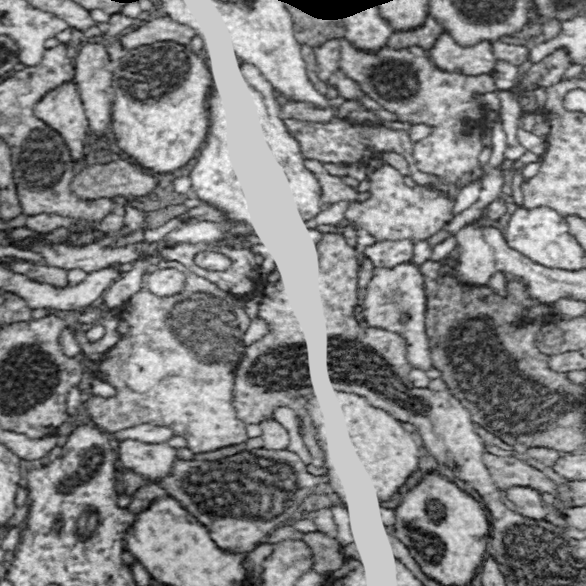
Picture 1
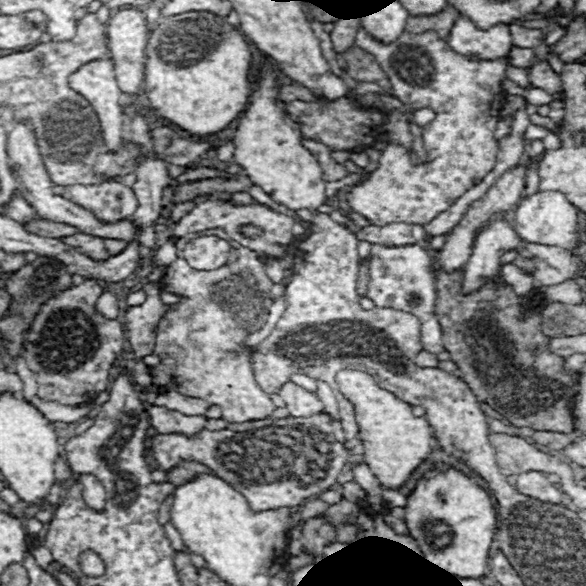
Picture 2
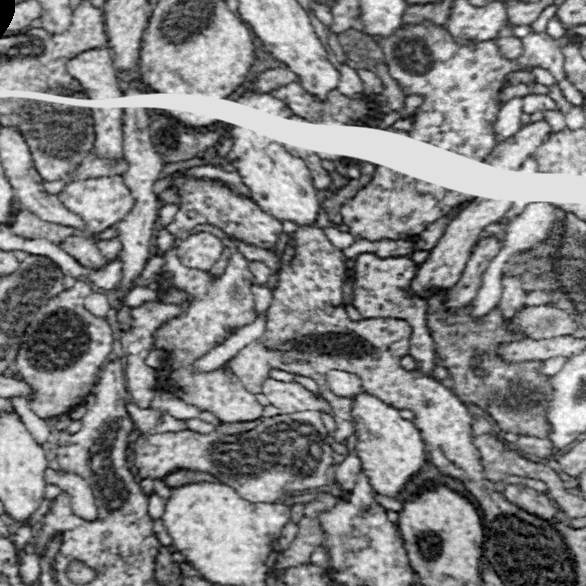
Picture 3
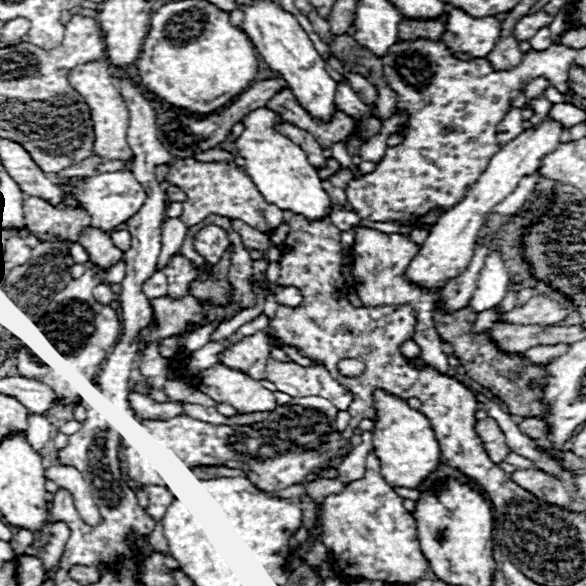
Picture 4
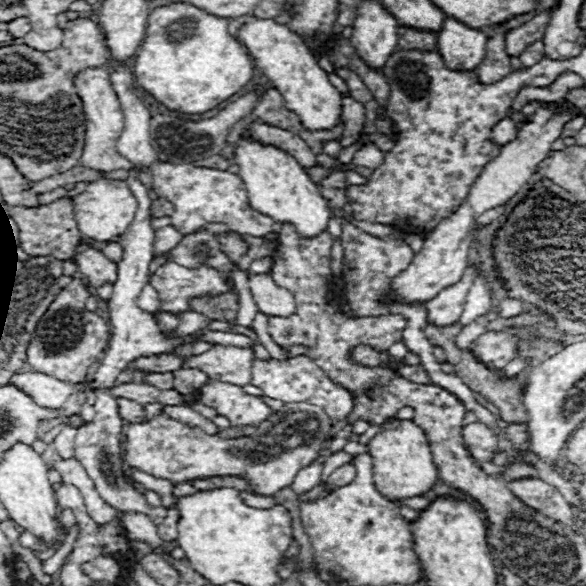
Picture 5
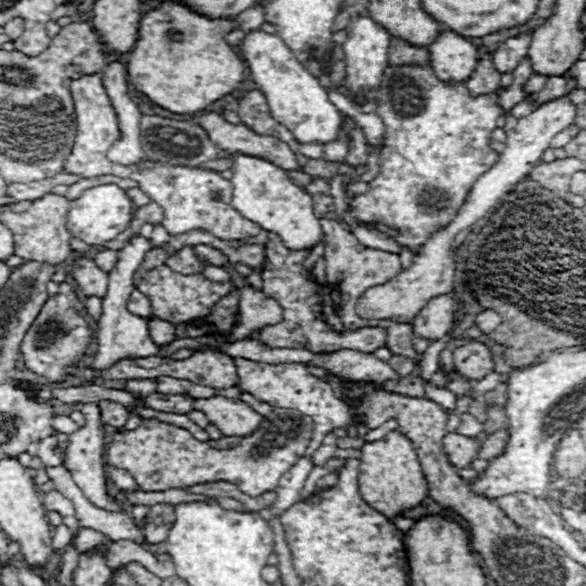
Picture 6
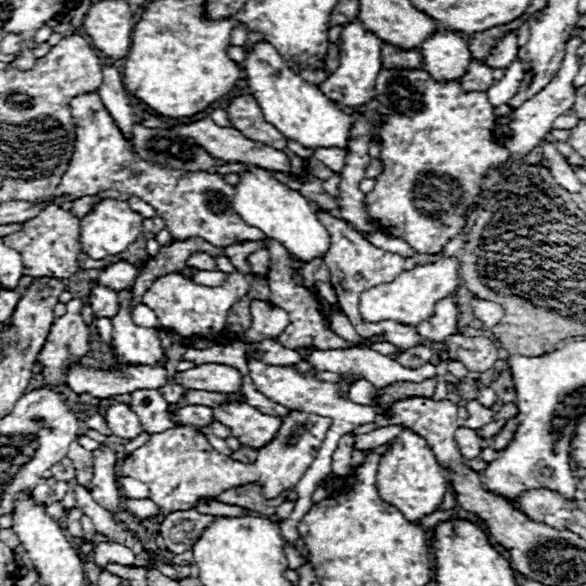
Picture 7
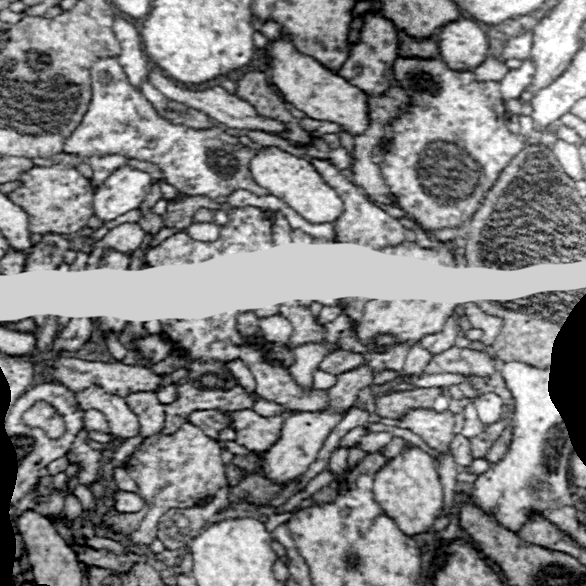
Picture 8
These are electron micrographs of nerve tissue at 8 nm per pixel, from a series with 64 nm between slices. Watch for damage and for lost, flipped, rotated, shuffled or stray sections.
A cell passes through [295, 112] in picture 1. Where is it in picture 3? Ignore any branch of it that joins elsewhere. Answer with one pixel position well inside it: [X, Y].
[263, 83]

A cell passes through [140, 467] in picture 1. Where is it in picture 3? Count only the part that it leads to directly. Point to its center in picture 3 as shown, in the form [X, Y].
[147, 421]

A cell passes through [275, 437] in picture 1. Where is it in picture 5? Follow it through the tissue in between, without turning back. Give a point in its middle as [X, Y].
[298, 380]

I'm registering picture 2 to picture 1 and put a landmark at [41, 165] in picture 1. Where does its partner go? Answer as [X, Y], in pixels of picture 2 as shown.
[71, 135]

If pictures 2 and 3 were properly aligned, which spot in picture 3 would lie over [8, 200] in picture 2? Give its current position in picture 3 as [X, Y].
[0, 198]

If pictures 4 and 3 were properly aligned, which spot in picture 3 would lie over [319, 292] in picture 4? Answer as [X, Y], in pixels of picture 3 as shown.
[313, 307]

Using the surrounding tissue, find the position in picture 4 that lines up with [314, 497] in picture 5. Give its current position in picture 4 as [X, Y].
[323, 489]

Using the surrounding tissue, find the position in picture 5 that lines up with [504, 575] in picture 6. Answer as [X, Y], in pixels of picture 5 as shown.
[518, 566]

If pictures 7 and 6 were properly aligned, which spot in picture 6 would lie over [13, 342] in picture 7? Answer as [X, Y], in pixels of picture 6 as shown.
[4, 321]

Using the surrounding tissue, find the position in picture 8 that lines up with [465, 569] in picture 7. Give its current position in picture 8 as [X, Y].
[457, 581]

